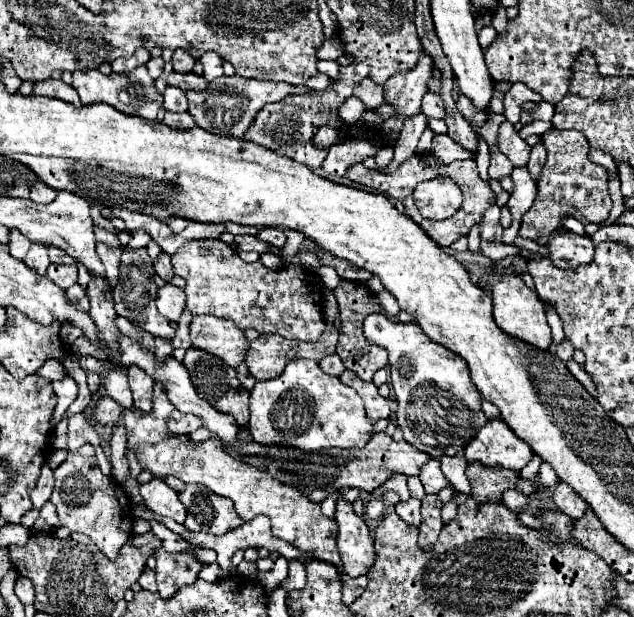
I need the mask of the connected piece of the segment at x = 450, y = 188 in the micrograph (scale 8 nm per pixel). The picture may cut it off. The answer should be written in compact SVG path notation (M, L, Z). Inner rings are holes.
M437 177L417 185L413 193L415 205L427 219L447 219L461 207L461 189L445 177Z

